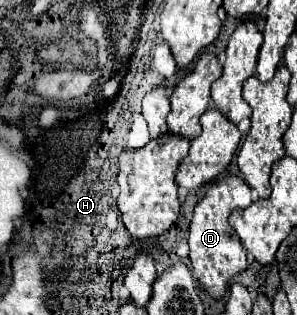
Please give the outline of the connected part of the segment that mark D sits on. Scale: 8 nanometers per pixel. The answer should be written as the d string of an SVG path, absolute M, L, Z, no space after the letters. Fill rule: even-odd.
M225 176L221 180L215 180L195 206L193 220L189 226L189 260L195 280L213 298L223 298L231 278L247 268L247 250L245 246L241 246L241 240L237 238L237 232L231 228L227 218L235 208L249 204L251 188L247 186L247 182L239 176Z

